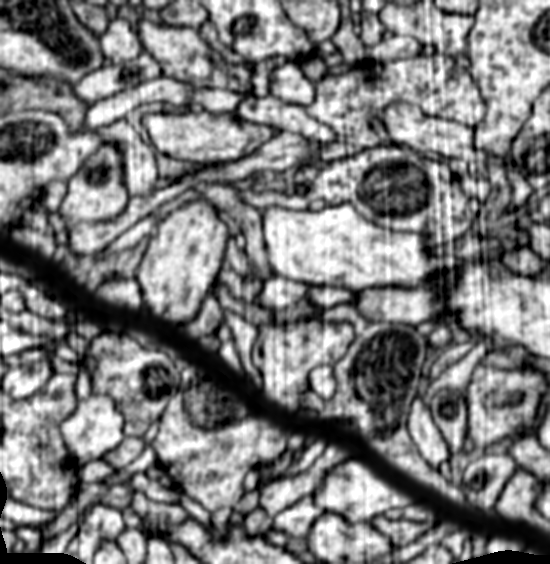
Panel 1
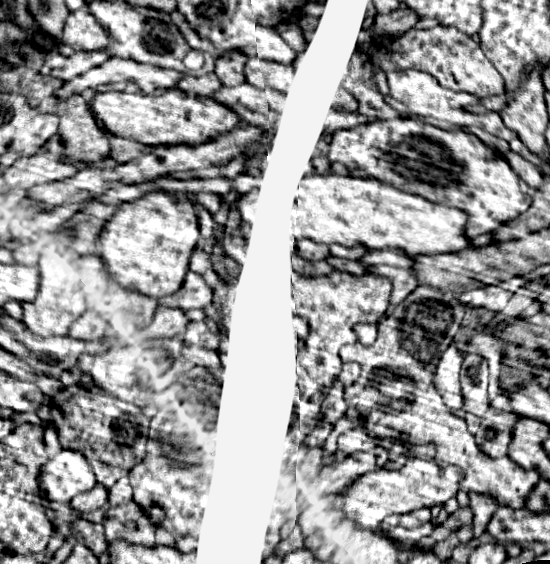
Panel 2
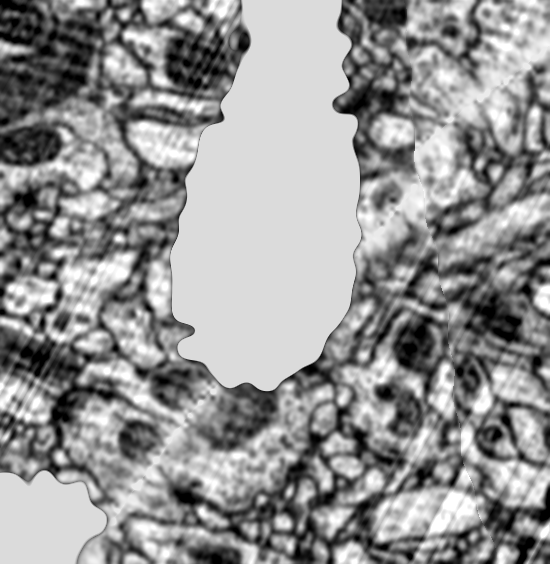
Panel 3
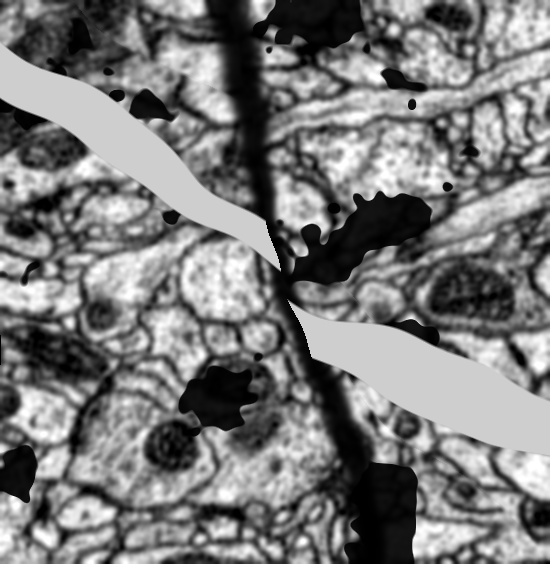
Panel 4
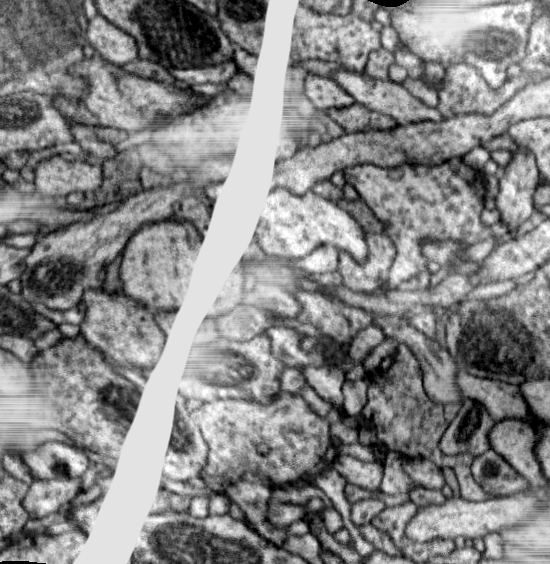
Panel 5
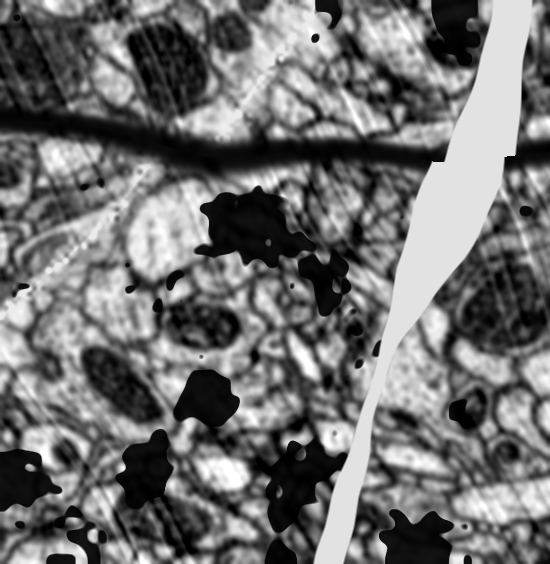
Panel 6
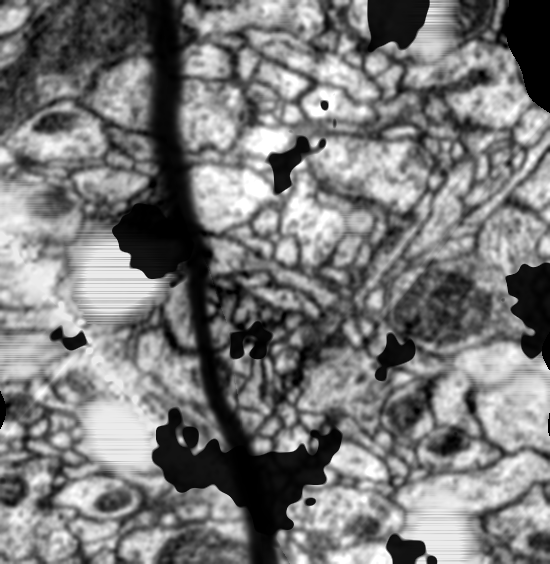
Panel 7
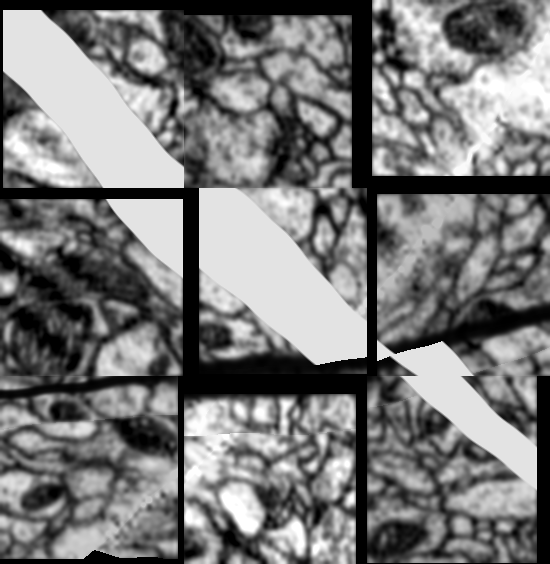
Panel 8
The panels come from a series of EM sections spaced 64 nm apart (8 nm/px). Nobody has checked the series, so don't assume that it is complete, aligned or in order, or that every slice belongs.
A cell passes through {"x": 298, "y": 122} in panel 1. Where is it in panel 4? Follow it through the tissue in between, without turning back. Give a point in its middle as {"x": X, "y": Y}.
{"x": 309, "y": 83}

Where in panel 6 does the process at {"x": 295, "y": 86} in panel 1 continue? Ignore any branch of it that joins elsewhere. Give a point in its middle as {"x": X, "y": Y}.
{"x": 284, "y": 105}

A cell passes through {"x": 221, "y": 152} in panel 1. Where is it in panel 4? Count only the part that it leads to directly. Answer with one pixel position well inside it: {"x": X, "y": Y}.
{"x": 211, "y": 68}

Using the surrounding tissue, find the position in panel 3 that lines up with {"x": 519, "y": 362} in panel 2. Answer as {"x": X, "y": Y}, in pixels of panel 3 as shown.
{"x": 511, "y": 356}

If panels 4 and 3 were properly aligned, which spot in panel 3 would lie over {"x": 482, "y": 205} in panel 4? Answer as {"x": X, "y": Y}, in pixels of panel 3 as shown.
{"x": 499, "y": 219}

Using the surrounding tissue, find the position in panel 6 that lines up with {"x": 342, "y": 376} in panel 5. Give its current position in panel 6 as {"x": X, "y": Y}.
{"x": 314, "y": 331}

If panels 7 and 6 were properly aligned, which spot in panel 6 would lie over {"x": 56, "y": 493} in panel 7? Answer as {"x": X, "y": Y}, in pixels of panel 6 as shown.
{"x": 6, "y": 444}

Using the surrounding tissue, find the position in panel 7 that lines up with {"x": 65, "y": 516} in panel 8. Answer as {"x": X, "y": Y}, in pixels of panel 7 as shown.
{"x": 131, "y": 520}

